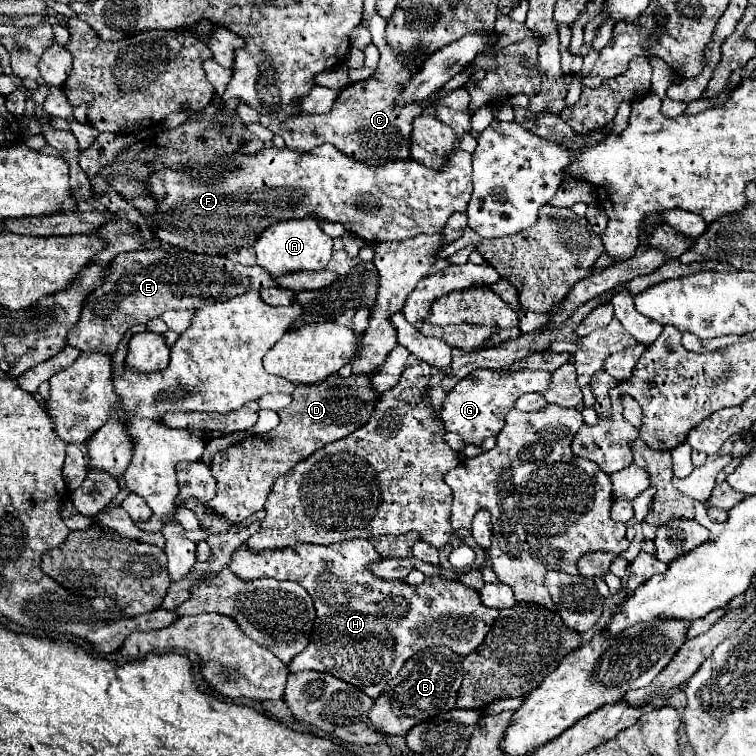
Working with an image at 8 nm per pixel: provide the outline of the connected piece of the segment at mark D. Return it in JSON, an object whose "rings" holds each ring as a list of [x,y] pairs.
{"rings":[[[377,372],[351,374],[349,378],[331,374],[319,384],[297,384],[293,390],[293,402],[277,412],[281,418],[277,428],[265,434],[249,436],[243,442],[215,454],[211,462],[211,474],[217,482],[217,494],[209,506],[235,524],[263,510],[269,490],[279,476],[289,472],[297,462],[305,460],[315,450],[349,436],[369,422],[377,400],[381,398],[371,384],[375,374]]]}

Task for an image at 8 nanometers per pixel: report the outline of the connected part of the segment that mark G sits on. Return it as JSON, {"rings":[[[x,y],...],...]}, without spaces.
{"rings":[[[479,368],[475,370],[473,374],[465,376],[453,390],[449,390],[449,396],[445,398],[445,406],[441,410],[441,420],[445,424],[445,430],[449,432],[457,432],[461,434],[461,438],[467,442],[467,444],[481,444],[485,438],[489,436],[497,436],[505,424],[505,416],[507,412],[513,408],[513,402],[521,396],[521,394],[527,394],[527,392],[539,392],[545,388],[545,384],[549,384],[549,372],[543,372],[543,370],[515,370],[513,374],[511,372],[505,372],[505,370],[491,370],[491,368]]]}

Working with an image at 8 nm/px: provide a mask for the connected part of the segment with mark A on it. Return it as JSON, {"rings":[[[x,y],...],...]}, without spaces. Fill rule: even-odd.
{"rings":[[[299,218],[299,220],[281,220],[263,230],[255,242],[257,264],[265,268],[273,276],[281,276],[285,272],[295,270],[323,270],[333,252],[333,238],[321,230],[321,222],[317,218]]]}

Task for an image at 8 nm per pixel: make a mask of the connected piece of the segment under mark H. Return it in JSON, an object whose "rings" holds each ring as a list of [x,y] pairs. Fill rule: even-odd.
{"rings":[[[347,540],[331,546],[317,544],[297,544],[283,550],[261,550],[253,552],[247,544],[241,544],[231,556],[231,572],[243,580],[253,578],[277,578],[277,580],[295,580],[299,582],[313,598],[317,620],[309,646],[289,662],[289,672],[317,670],[333,674],[349,684],[359,686],[371,698],[377,698],[387,682],[397,676],[401,666],[411,654],[429,648],[429,646],[447,646],[459,656],[471,654],[489,632],[493,620],[499,616],[499,610],[487,608],[481,602],[481,594],[465,584],[445,580],[445,578],[425,578],[423,584],[411,586],[405,580],[385,580],[375,576],[369,570],[371,562],[379,562],[381,556],[371,546],[369,540]]]}

